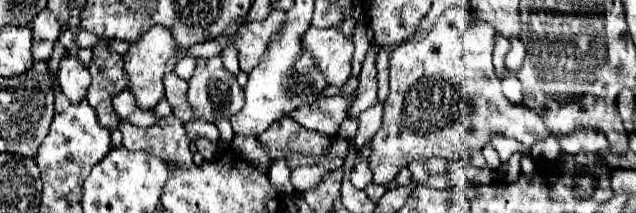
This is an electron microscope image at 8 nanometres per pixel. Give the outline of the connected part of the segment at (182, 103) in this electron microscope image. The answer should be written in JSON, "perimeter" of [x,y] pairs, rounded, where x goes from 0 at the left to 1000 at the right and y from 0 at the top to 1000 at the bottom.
{"perimeter":[[[264,343],[258,362],[258,418],[261,418],[261,465],[264,484],[270,493],[270,531],[286,559],[289,577],[292,568],[305,568],[308,559],[308,521],[302,521],[302,502],[296,502],[296,465],[292,465],[292,437],[296,437],[296,380],[283,371],[277,343]]]}

